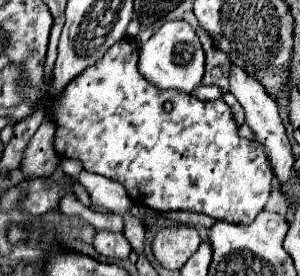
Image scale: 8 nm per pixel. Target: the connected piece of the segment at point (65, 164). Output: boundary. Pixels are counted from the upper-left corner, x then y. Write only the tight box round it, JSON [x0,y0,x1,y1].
[60,158,82,178]

